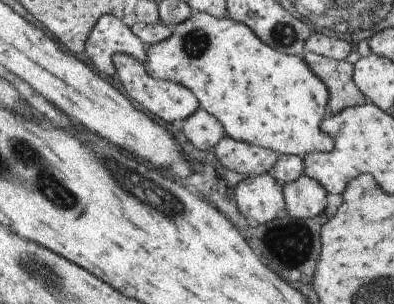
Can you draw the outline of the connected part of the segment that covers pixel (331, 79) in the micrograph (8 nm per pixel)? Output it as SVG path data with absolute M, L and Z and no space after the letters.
M313 52L302 55L311 71L328 87L329 114L339 113L348 107L360 106L367 98L355 85L352 78L354 65L345 60L334 60Z

